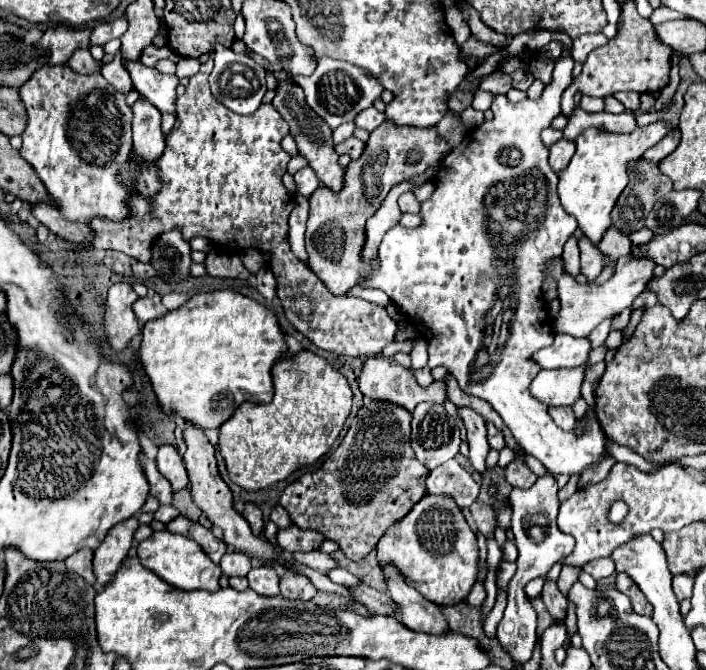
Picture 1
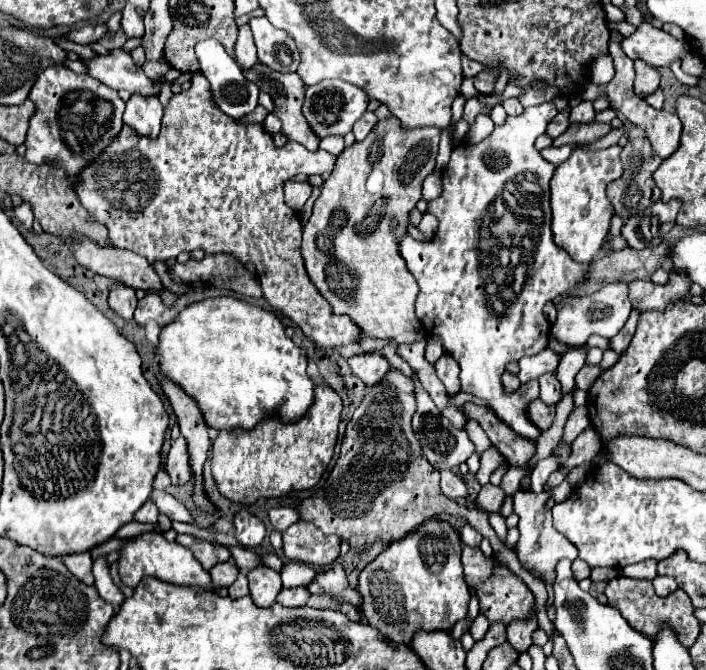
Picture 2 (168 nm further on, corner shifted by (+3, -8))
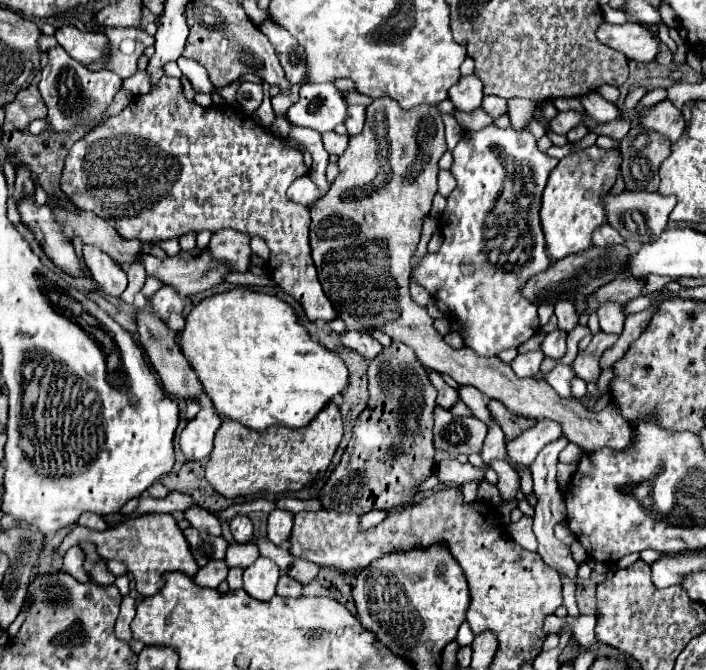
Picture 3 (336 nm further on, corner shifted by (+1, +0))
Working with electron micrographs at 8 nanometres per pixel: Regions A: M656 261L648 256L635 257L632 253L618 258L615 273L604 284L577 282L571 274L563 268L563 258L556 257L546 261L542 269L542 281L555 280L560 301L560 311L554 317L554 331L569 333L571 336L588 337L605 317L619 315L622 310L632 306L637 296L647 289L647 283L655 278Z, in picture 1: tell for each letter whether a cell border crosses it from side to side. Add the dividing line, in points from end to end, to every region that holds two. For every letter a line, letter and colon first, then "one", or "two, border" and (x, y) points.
A: one

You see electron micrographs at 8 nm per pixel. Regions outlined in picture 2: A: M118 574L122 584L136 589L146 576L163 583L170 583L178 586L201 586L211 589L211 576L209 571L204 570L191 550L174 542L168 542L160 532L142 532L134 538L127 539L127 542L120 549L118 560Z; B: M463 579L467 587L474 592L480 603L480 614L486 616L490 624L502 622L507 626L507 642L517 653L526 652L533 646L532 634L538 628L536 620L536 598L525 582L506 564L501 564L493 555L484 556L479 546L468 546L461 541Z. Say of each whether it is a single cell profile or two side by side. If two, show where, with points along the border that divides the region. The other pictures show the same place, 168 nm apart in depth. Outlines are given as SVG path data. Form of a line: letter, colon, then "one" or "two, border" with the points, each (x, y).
A: one
B: two, border (534, 618), (514, 619), (507, 626)

